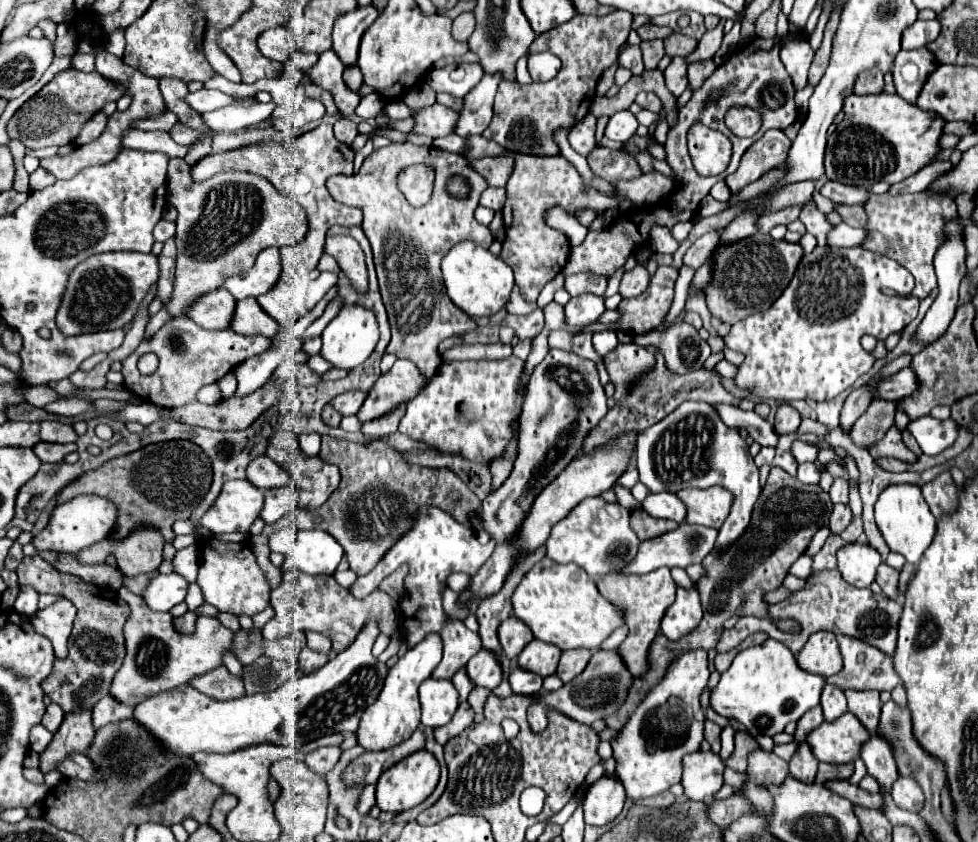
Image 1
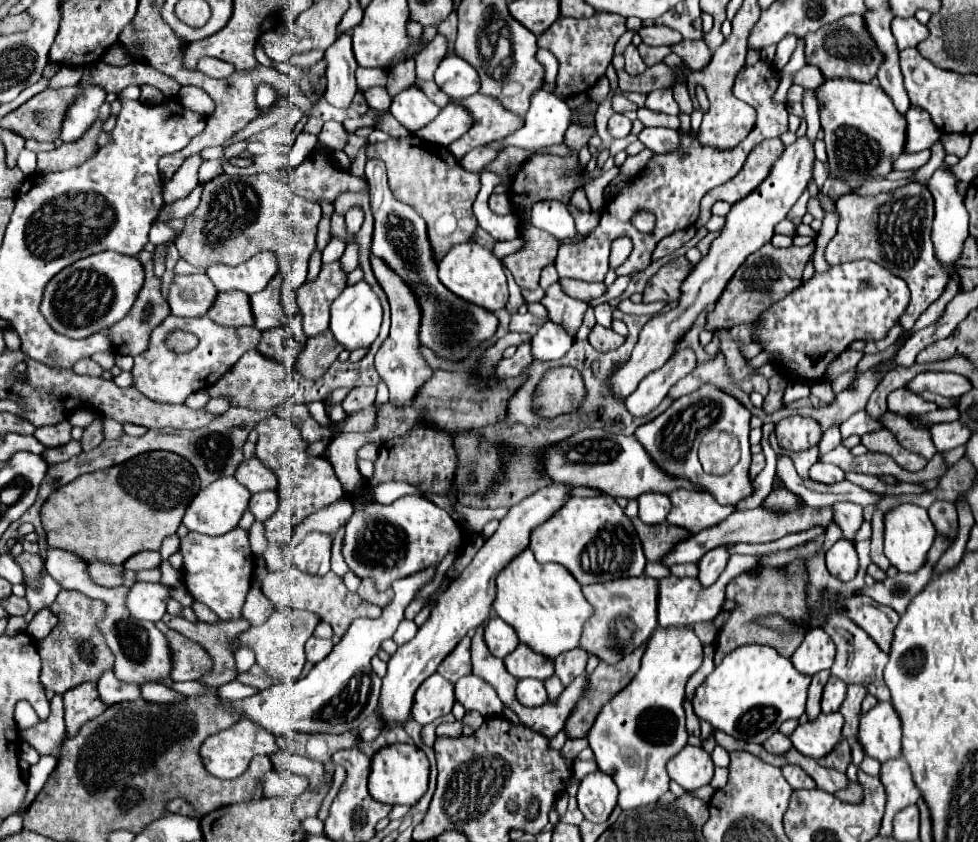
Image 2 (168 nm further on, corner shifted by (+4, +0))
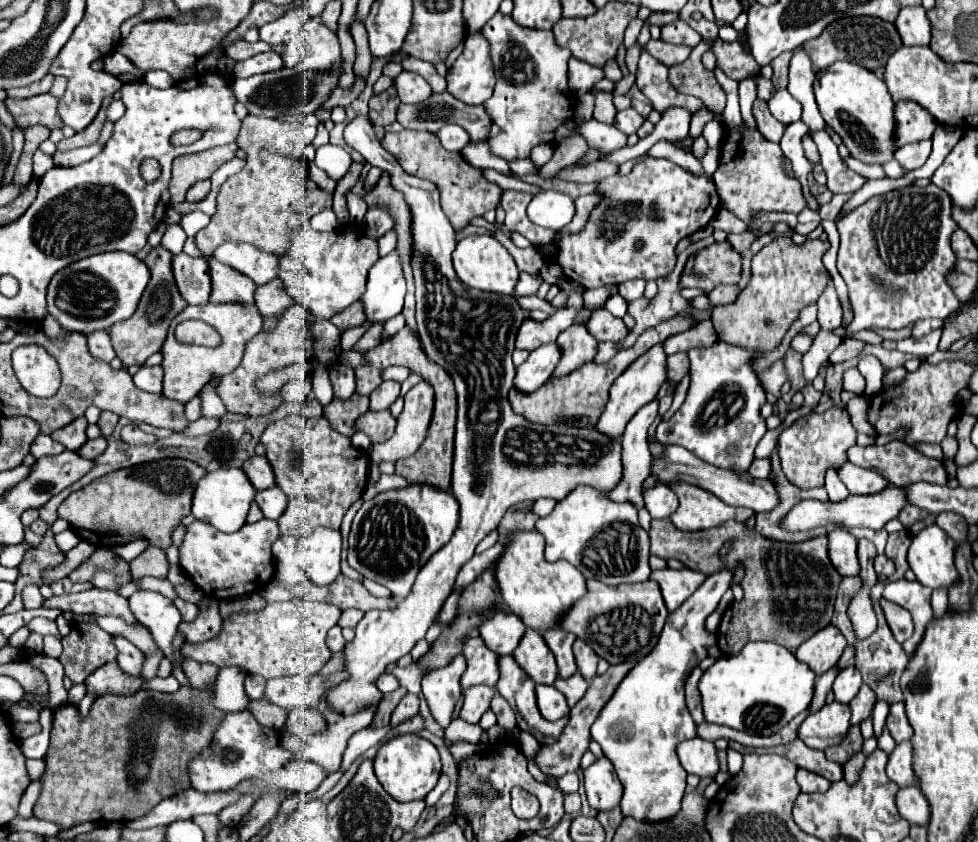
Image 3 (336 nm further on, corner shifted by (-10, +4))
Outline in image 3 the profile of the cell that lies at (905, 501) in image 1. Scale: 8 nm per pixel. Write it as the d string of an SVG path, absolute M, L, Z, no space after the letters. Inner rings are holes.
M930 525L920 531L908 551L910 569L916 573L918 581L930 589L950 589L960 583L960 573L954 565L958 543L948 537L940 527Z

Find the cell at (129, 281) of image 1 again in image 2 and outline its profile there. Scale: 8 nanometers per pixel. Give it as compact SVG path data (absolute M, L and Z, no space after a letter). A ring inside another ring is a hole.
M102 251L76 261L58 273L44 291L40 305L48 325L70 339L84 339L88 335L110 329L132 309L144 283L144 267L136 257L114 251Z

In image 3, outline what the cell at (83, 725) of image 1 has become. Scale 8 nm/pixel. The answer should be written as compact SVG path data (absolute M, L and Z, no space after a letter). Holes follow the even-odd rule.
M110 661L104 663L102 667L98 667L94 673L88 675L86 679L86 687L90 693L136 693L142 687L142 677L132 677L128 673L124 673L118 665L118 661Z

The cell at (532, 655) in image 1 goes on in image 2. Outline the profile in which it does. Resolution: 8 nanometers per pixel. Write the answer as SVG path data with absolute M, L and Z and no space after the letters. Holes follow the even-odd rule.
M520 643L510 655L504 657L504 665L506 665L506 669L516 679L534 677L534 679L544 681L550 675L554 675L554 663L552 663L552 659L548 659L548 657L532 651L524 643Z

